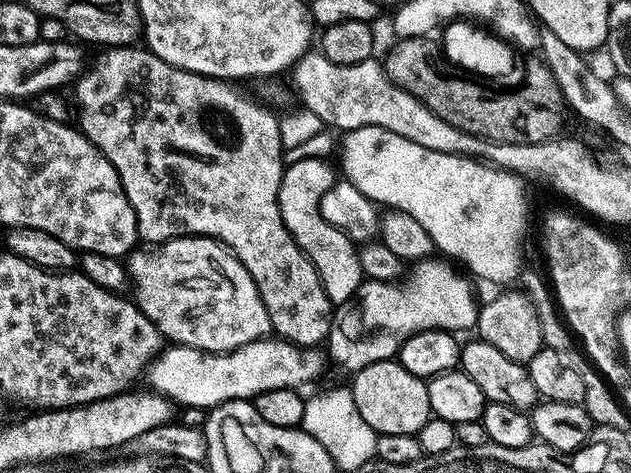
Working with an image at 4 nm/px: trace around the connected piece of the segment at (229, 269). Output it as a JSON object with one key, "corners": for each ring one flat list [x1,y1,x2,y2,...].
{"corners":[[175,236,175,238,164,244,140,246,127,257,126,269,127,279,130,281,131,287,136,287,134,303,140,307,142,314,146,314,146,318,150,318,150,322,154,322,154,326,160,332,161,337,165,341,170,340,168,342,173,345,197,348,203,352,232,352,235,348,241,348,255,340,263,340,272,332,270,314,266,314,266,306,258,294,258,286,254,286,254,278,250,278,246,266,242,266,240,259,230,249,225,248,219,240,212,240,209,236]]}

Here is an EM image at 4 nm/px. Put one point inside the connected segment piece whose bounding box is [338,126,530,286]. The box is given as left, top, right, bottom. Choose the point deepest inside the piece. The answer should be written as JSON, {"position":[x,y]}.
{"position":[472,211]}

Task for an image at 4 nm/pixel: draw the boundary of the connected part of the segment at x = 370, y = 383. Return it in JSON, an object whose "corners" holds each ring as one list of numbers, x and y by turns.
{"corners":[[399,359,374,362,370,366,358,369,351,379,350,391,354,394,356,413,362,414,362,422,373,428,377,434,410,434,415,436,426,426,428,420,433,418,427,383,421,377,410,374,410,370,401,366]]}

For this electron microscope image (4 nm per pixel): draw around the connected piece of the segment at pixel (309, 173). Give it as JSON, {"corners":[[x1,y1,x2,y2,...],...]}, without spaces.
{"corners":[[316,157,285,167,278,190,278,202,286,230,290,230,294,242,306,254,306,258,310,258,314,270,318,270,326,298,330,298,334,306,344,306,355,297,366,277,359,261,357,245,345,232,330,226,330,222,326,222,320,213,322,194,326,194,326,190,330,190,330,186,338,179,337,173,332,173,330,164,327,159]]}

